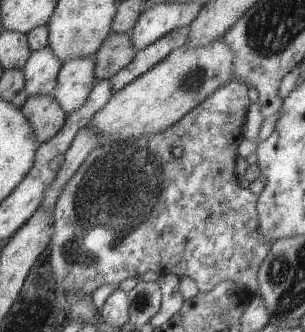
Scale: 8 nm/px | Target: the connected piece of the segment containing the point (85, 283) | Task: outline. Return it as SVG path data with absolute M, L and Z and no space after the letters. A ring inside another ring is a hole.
M238 80L229 81L227 84L215 89L207 98L204 98L196 107L188 110L176 123L169 125L165 130L146 134L134 139L116 141L102 141L88 153L86 159L82 160L81 166L68 178L68 181L61 187L51 214L53 217L53 228L51 240L49 241L52 279L55 281L56 291L64 294L80 291L84 296L91 297L92 292L100 285L118 286L120 281L126 277L142 275L145 271L158 271L160 274L174 274L179 278L186 275L197 285L198 292L210 291L220 281L237 283L243 288L257 293L258 280L256 270L266 257L269 250L269 243L259 234L258 216L255 210L257 196L248 188L238 186L238 177L234 172L236 165L236 147L242 140L240 126L244 121L246 108L250 105L246 95L247 85Z

